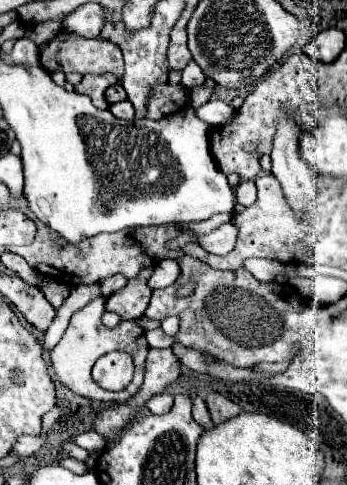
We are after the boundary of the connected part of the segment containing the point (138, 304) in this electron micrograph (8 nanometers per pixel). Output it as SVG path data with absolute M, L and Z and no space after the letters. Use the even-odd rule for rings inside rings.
M143 267L137 277L129 279L123 289L115 291L107 299L107 311L113 311L123 319L143 317L147 303L151 299L151 289L147 287L147 279L151 277L151 273L153 273L153 267Z

